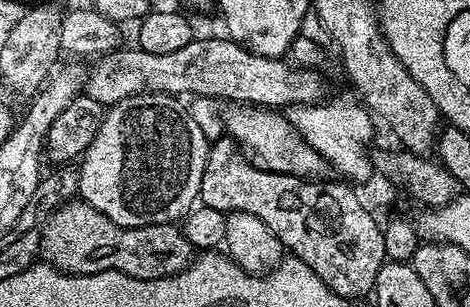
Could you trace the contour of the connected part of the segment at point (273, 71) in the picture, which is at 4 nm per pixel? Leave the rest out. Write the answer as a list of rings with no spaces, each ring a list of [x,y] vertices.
[[[195,37],[184,48],[156,56],[137,48],[119,48],[103,54],[86,78],[85,97],[96,100],[103,108],[116,105],[128,96],[141,94],[173,94],[212,98],[226,104],[249,104],[263,108],[293,108],[313,103],[322,90],[317,69],[297,66],[290,60],[256,56],[229,37]]]

